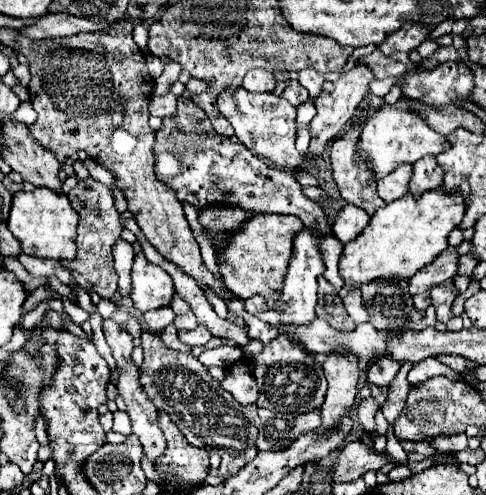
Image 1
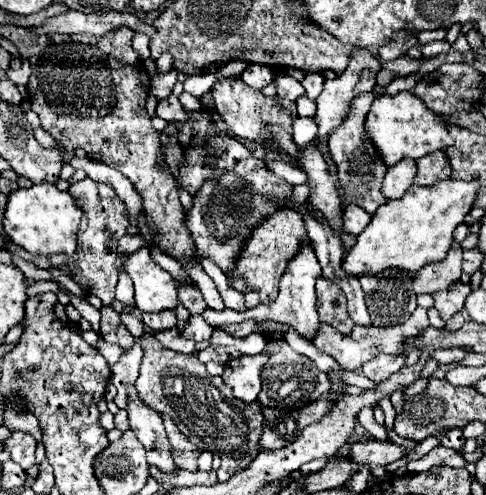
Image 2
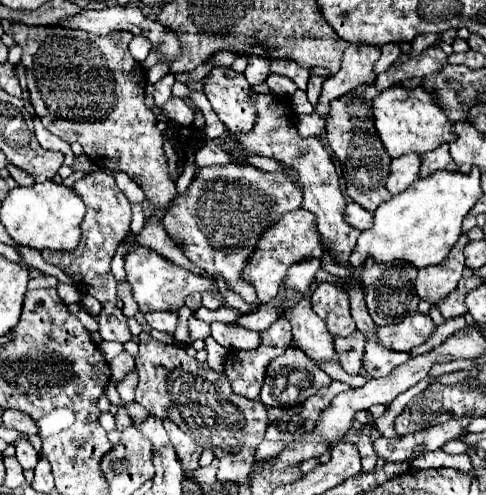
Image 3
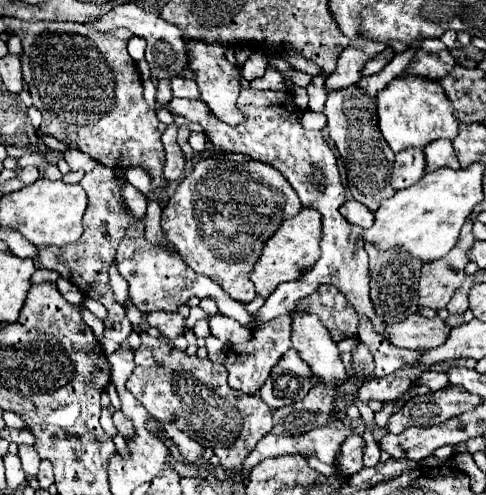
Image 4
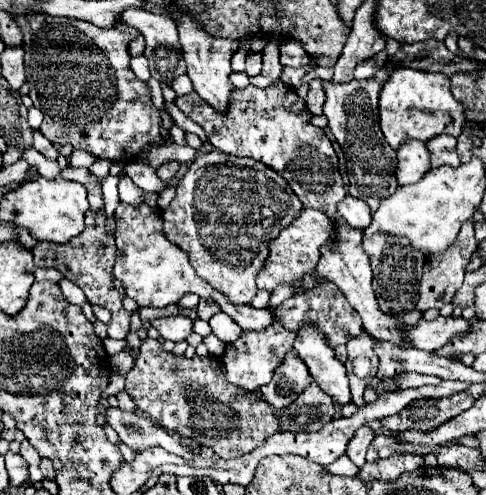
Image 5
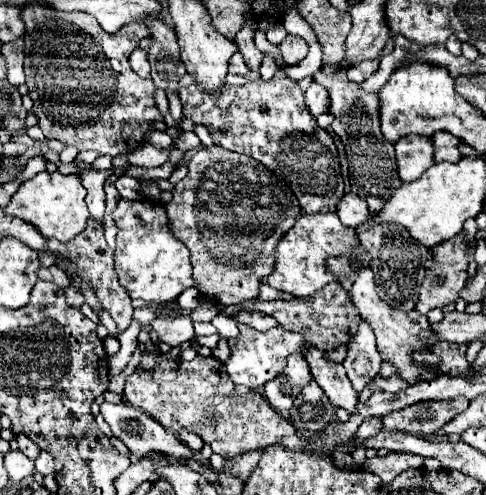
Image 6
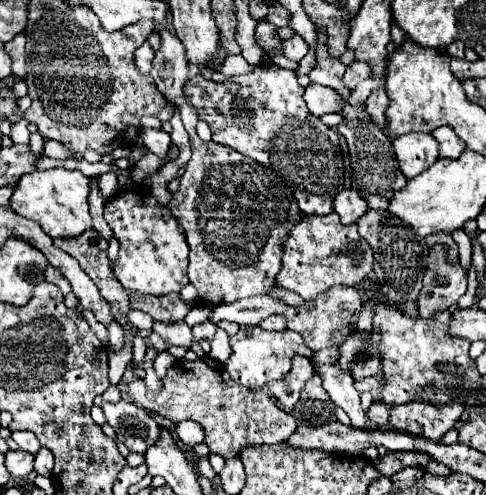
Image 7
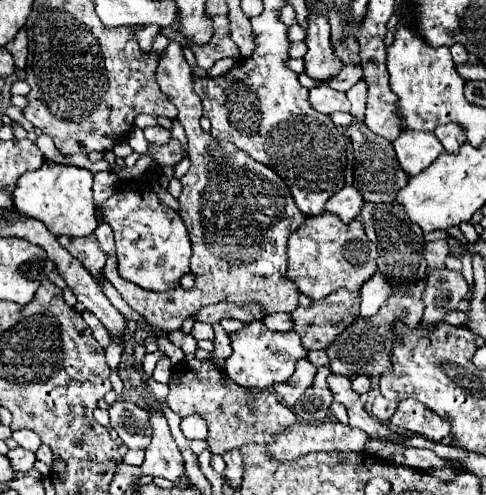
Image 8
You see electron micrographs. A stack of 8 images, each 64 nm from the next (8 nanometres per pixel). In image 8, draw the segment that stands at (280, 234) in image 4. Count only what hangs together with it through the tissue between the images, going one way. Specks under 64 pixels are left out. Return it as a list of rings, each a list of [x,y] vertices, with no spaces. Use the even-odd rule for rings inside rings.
[[[324,212],[320,216],[308,216],[288,238],[286,278],[296,282],[298,290],[310,300],[322,300],[336,288],[360,290],[362,284],[376,272],[376,258],[376,244],[364,236],[364,228],[358,220],[344,224],[336,214]]]

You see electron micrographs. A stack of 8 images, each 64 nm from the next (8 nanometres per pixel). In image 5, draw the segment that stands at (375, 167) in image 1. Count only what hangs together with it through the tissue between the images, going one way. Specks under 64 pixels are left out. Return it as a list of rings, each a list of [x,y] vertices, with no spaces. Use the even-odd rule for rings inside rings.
[[[394,72],[380,92],[380,128],[386,136],[386,142],[398,150],[406,140],[428,142],[438,134],[460,136],[466,120],[460,112],[460,104],[452,100],[448,90],[446,74],[428,74],[428,72]]]

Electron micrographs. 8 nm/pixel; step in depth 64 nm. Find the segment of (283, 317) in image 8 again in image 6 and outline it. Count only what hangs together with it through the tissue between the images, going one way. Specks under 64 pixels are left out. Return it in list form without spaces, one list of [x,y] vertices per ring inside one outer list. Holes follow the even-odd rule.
[[[240,308],[240,310],[236,312],[236,320],[238,320],[240,324],[246,324],[246,326],[258,330],[258,332],[266,332],[266,330],[278,326],[272,316],[260,312],[260,310],[246,310],[246,308]]]

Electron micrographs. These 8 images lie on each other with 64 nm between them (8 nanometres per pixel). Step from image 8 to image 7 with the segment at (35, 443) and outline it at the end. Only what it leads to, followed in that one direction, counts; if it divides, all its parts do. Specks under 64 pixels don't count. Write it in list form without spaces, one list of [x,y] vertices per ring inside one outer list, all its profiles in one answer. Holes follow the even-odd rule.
[[[12,432],[12,440],[26,452],[36,454],[40,450],[40,442],[36,440],[36,436],[32,436],[32,432]]]

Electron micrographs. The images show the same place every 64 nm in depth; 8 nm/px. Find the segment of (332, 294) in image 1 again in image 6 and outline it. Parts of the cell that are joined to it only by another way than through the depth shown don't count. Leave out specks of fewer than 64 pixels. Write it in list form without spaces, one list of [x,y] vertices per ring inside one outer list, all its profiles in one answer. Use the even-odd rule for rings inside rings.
[[[328,282],[324,288],[306,298],[294,296],[292,300],[270,300],[270,302],[248,300],[236,308],[256,308],[268,312],[278,320],[278,324],[284,330],[298,332],[304,336],[304,340],[312,340],[312,344],[320,344],[320,348],[324,350],[334,350],[340,344],[348,344],[348,340],[358,332],[360,324],[360,314],[356,312],[356,308],[352,308],[352,300],[344,296],[344,288],[340,288],[340,284],[336,282]]]

